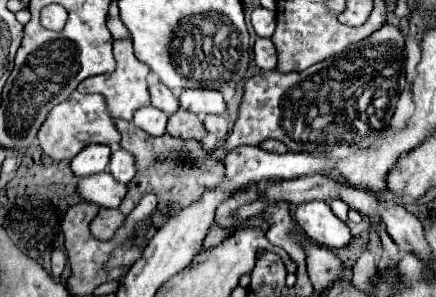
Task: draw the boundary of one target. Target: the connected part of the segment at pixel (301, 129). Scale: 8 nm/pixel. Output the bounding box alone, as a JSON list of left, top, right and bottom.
[224,24,406,156]

